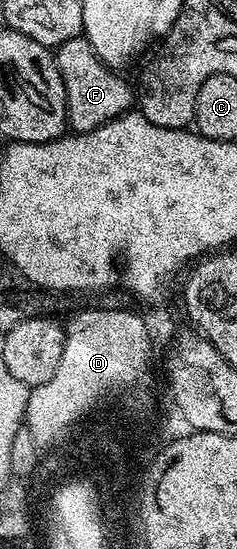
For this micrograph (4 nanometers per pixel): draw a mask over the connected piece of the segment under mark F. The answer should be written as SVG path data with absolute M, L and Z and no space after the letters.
M85 36L73 37L57 46L56 60L60 75L64 79L66 117L73 132L87 133L124 113L131 112L136 101L135 90L130 90L130 85L121 77L121 72L111 69L90 50Z

